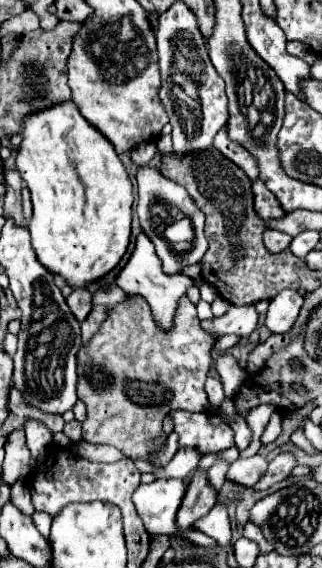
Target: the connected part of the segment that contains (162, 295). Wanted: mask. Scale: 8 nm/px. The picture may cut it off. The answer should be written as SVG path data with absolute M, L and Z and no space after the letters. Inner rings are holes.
M138 233L136 237L136 245L134 251L128 259L128 263L124 265L124 269L116 275L116 285L126 291L126 293L138 293L142 295L154 313L154 319L158 323L160 329L170 329L172 327L172 317L178 305L178 299L186 293L186 289L192 285L194 281L190 277L182 277L182 275L164 275L162 271L162 261L156 257L156 249L152 247L152 241L148 239L146 233Z

